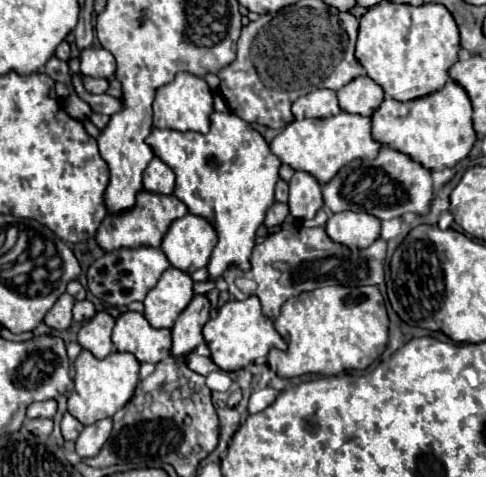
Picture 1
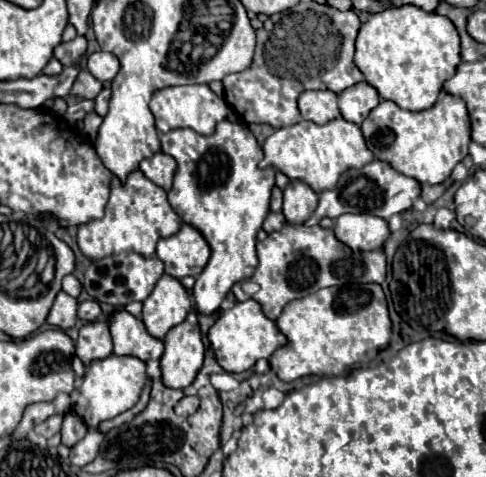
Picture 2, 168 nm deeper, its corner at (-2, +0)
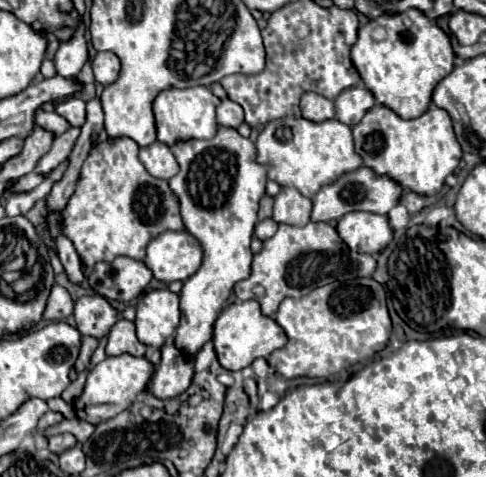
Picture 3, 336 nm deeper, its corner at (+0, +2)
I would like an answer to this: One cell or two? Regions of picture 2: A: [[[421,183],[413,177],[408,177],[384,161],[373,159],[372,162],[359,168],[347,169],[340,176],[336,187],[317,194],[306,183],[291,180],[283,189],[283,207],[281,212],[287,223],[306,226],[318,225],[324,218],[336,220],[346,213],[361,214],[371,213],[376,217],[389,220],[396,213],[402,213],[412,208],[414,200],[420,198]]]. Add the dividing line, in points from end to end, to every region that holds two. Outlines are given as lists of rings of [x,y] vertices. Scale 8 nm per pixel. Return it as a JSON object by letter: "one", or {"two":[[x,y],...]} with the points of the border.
{"A":{"two":[[319,194],[316,206],[305,223]]}}

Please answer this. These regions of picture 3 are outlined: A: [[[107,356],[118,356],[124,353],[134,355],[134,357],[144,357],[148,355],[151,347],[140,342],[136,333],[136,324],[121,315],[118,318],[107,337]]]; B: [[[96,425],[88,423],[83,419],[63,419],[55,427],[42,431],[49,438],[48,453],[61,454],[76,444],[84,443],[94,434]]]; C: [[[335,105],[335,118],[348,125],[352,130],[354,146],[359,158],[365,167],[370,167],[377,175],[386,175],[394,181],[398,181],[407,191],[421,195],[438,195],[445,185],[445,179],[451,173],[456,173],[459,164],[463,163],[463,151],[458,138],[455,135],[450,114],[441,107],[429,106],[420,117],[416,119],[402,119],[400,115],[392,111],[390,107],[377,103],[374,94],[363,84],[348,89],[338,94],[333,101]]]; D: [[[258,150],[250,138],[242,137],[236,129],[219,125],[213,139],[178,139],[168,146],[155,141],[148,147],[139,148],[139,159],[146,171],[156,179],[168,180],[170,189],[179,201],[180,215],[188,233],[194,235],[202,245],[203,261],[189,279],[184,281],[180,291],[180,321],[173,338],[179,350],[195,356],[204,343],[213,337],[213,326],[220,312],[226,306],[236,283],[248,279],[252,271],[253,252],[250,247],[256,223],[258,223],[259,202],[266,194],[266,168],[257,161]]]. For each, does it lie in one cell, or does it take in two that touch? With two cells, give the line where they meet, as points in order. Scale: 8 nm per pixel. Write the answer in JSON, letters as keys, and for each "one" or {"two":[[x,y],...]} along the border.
{"A":"one","B":{"two":[[49,438],[59,432],[69,432],[79,443]]},"C":{"two":[[376,103],[358,122],[350,127]]},"D":{"two":[[171,146],[170,149],[177,160],[178,169],[168,180]]}}

